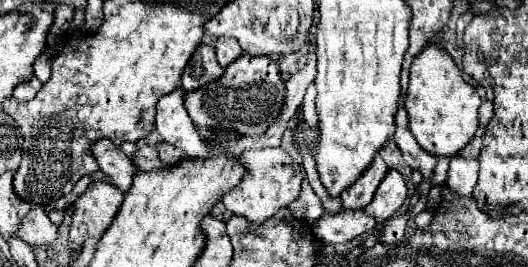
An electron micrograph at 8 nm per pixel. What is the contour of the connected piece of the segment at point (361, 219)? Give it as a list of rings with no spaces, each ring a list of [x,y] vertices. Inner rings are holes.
[[[343,211],[343,213],[325,213],[313,225],[313,233],[325,245],[349,243],[363,233],[377,229],[377,221],[365,211]]]

